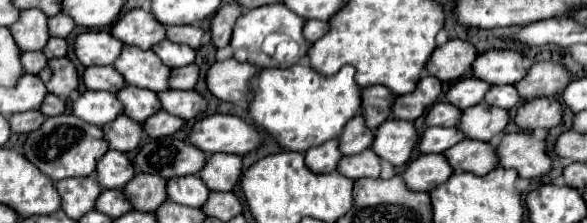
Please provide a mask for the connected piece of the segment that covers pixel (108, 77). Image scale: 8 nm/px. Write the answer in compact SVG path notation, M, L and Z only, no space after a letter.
M105 65L105 67L87 67L83 71L83 83L87 89L95 89L95 91L103 89L117 93L125 85L125 79L111 65Z

